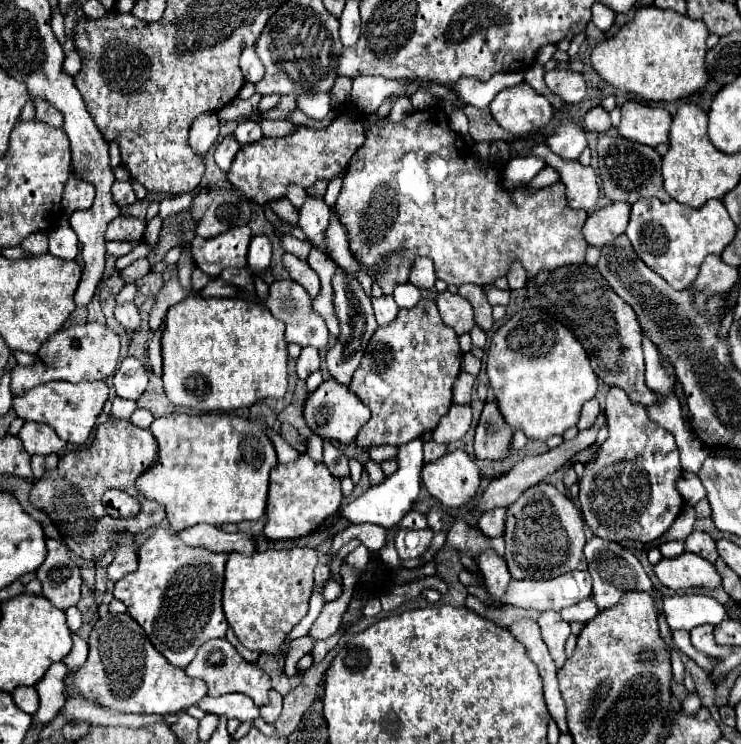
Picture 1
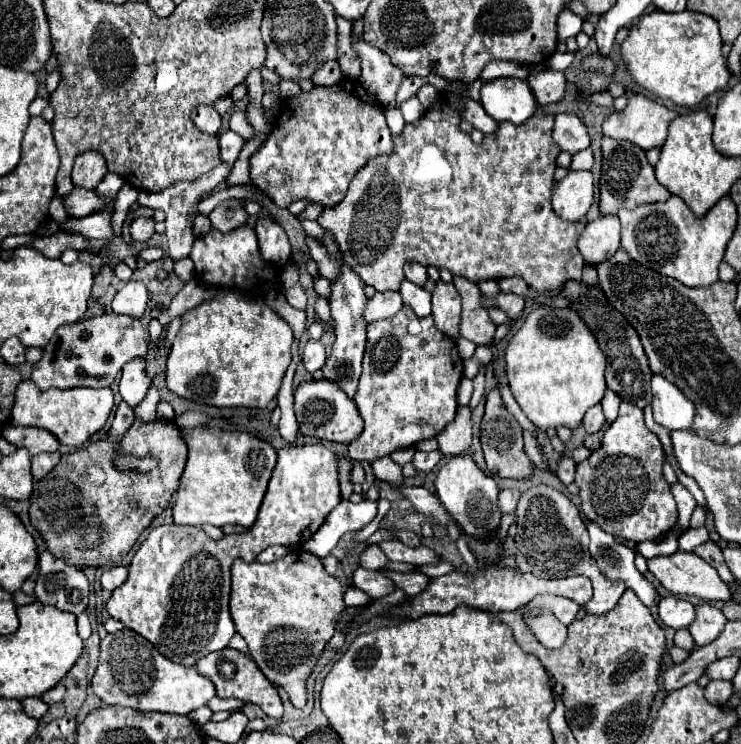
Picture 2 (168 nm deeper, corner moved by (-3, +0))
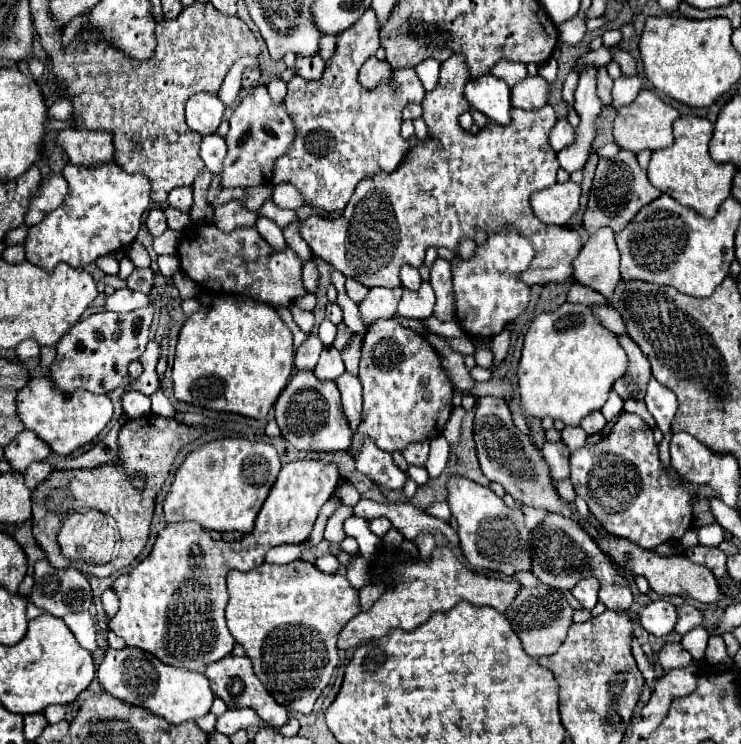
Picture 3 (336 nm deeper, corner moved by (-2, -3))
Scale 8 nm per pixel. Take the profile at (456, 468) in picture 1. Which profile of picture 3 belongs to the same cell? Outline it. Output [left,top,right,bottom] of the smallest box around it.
[445,477,531,575]

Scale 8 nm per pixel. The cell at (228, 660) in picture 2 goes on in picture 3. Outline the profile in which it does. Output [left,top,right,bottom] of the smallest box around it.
[205,655,287,725]

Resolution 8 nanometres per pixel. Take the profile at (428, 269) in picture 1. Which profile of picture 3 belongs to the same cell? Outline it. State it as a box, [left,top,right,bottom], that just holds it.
[401,265,421,291]

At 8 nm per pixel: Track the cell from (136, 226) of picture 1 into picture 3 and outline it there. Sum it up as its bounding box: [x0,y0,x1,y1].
[145,207,167,237]

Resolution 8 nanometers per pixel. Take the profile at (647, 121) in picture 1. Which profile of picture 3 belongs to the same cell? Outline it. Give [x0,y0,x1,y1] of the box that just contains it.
[613,89,679,153]

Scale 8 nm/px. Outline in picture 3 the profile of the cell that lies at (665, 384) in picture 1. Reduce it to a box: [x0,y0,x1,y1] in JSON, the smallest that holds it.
[645,379,679,435]

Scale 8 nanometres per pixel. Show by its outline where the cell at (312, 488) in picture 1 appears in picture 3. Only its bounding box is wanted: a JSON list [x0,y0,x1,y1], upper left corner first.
[109,459,341,671]

